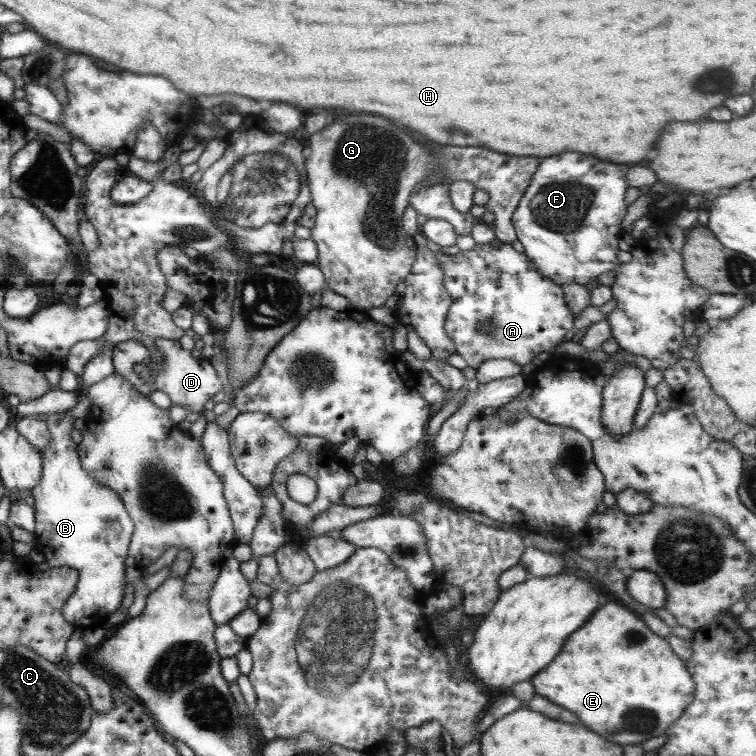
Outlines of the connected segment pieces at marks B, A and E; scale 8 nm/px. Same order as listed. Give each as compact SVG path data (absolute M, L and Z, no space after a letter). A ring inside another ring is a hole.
M67 414L49 415L45 420L49 431L49 442L39 451L41 458L41 478L29 494L34 502L35 526L32 532L35 535L35 549L44 556L44 561L50 568L69 567L77 571L78 579L73 593L64 600L61 608L63 616L69 624L86 629L87 626L101 625L121 605L121 598L125 592L125 564L128 544L133 532L133 521L129 520L124 504L115 492L99 486L91 476L80 466L77 446L72 442L70 432L73 429L74 418ZM109 522L117 522L119 529L109 528Z
M493 239L455 255L448 255L445 251L434 254L441 264L443 286L450 296L445 335L453 343L454 353L467 363L467 368L476 370L481 362L493 359L509 360L522 367L533 362L536 355L551 356L557 344L572 329L574 318L565 304L562 287L540 275L525 254L515 251L510 244Z
M613 602L597 608L591 618L575 630L549 666L531 678L535 692L553 704L573 712L589 730L617 744L639 744L661 736L693 698L693 679L685 664L671 652L664 638L649 632L638 614Z

